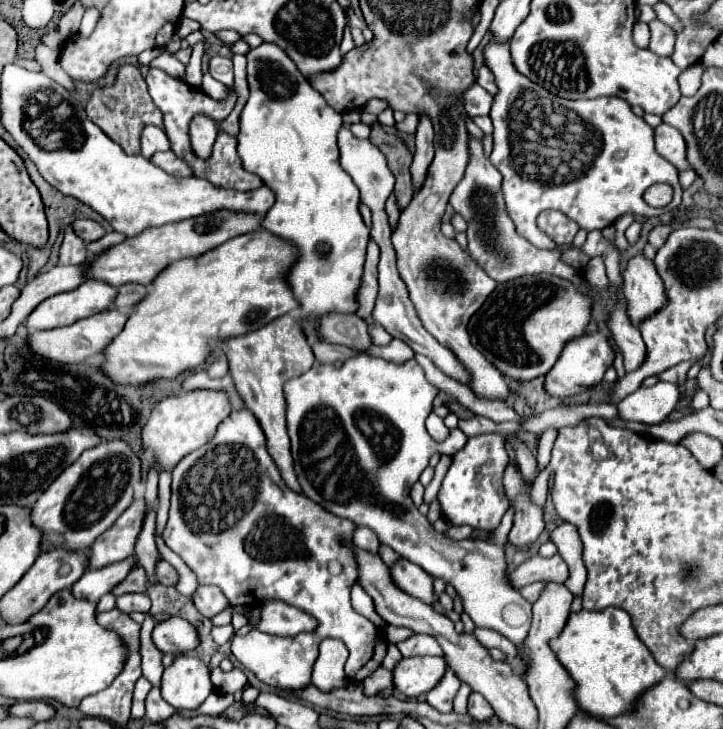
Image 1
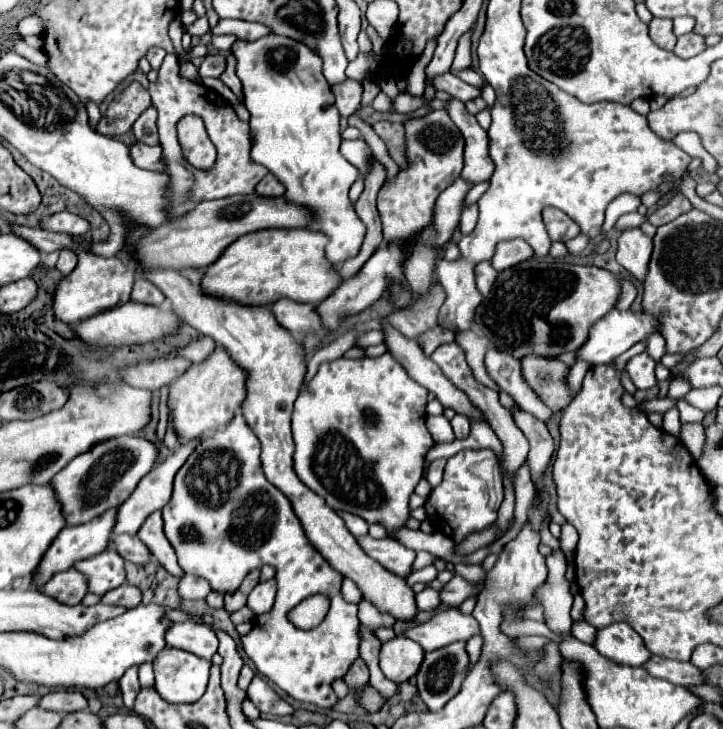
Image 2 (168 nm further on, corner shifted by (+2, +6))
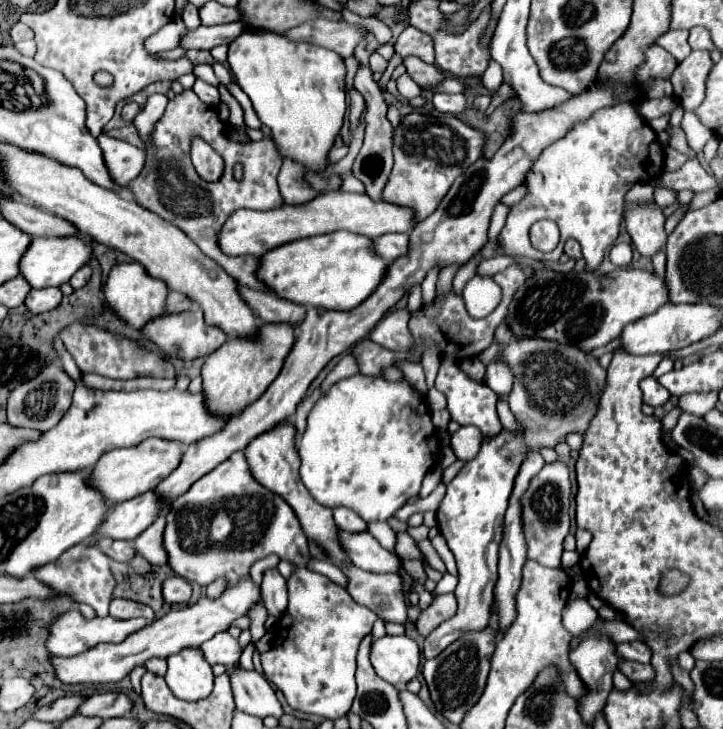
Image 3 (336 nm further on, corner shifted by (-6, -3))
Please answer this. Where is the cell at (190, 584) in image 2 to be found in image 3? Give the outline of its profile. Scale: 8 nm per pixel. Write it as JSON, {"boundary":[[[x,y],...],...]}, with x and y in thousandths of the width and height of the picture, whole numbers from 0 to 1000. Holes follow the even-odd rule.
{"boundary":[[[234,791],[225,800],[225,819],[231,827],[261,827],[264,802],[253,791]]]}

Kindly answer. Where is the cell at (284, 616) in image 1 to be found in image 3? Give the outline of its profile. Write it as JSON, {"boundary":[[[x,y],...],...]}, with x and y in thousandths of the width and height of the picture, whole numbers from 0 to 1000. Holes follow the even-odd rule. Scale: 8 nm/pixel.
{"boundary":[[[372,781],[364,786],[361,819],[372,844],[378,846],[391,844],[397,830],[397,802],[394,802],[394,794],[383,786],[383,781]]]}

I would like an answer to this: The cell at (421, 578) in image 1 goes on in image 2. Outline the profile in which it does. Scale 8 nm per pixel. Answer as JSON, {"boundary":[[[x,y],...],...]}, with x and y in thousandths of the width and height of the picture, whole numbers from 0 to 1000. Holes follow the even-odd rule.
{"boundary":[[[505,733],[502,738],[494,738],[497,749],[502,752],[502,757],[508,763],[513,763],[519,771],[524,771],[530,779],[535,779],[538,785],[563,793],[568,785],[568,774],[574,768],[574,757],[555,749],[552,743],[541,741],[541,738],[530,738],[530,741],[519,741],[510,733]]]}

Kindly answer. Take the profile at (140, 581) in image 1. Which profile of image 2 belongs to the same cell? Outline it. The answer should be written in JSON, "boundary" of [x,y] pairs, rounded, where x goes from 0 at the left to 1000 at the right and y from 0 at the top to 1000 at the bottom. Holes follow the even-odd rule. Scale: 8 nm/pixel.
{"boundary":[[[145,752],[129,765],[104,771],[104,782],[109,782],[120,793],[120,809],[134,818],[142,818],[145,812],[173,798],[170,765],[156,752]]]}

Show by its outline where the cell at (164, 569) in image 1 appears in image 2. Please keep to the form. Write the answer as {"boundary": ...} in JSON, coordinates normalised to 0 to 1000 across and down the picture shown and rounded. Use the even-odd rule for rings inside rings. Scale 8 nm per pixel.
{"boundary":[[[159,733],[156,738],[156,749],[162,754],[162,760],[170,768],[178,768],[184,774],[203,774],[209,768],[209,760],[203,754],[203,749],[198,749],[198,743],[189,735],[178,735],[178,733]]]}

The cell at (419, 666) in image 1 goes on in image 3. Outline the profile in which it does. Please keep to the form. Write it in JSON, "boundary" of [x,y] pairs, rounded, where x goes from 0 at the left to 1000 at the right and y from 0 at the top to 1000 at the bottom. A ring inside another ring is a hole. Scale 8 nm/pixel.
{"boundary":[[[535,871],[513,885],[513,909],[527,931],[555,942],[577,926],[582,912],[582,893],[563,871]]]}

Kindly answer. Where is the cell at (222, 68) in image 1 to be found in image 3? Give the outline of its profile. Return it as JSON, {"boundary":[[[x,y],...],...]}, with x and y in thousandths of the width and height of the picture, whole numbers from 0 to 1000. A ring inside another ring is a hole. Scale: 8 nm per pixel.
{"boundary":[[[270,89],[270,95],[267,95],[267,103],[272,103],[275,108],[281,108],[284,114],[289,114],[289,117],[303,117],[303,108],[297,106],[297,100],[295,100],[295,95],[292,95],[292,89]]]}

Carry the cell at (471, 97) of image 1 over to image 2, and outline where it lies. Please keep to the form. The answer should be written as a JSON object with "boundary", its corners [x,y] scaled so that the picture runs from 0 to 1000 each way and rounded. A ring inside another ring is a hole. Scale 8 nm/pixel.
{"boundary":[[[615,99],[615,102],[602,104],[602,107],[596,107],[596,110],[591,107],[588,112],[591,112],[591,115],[596,115],[602,123],[615,123],[615,126],[621,126],[624,132],[635,134],[638,140],[654,137],[654,134],[660,134],[660,132],[665,129],[665,126],[663,126],[663,121],[643,115],[640,110],[635,110],[635,107],[632,107],[632,104],[627,104],[624,99]]]}

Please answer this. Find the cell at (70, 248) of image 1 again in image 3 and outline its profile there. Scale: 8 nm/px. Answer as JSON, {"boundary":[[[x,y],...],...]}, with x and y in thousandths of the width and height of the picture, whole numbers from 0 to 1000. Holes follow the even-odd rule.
{"boundary":[[[118,364],[118,366],[112,366],[112,369],[95,383],[95,391],[98,391],[101,396],[112,396],[112,394],[120,388],[123,380],[126,380],[126,366]]]}

